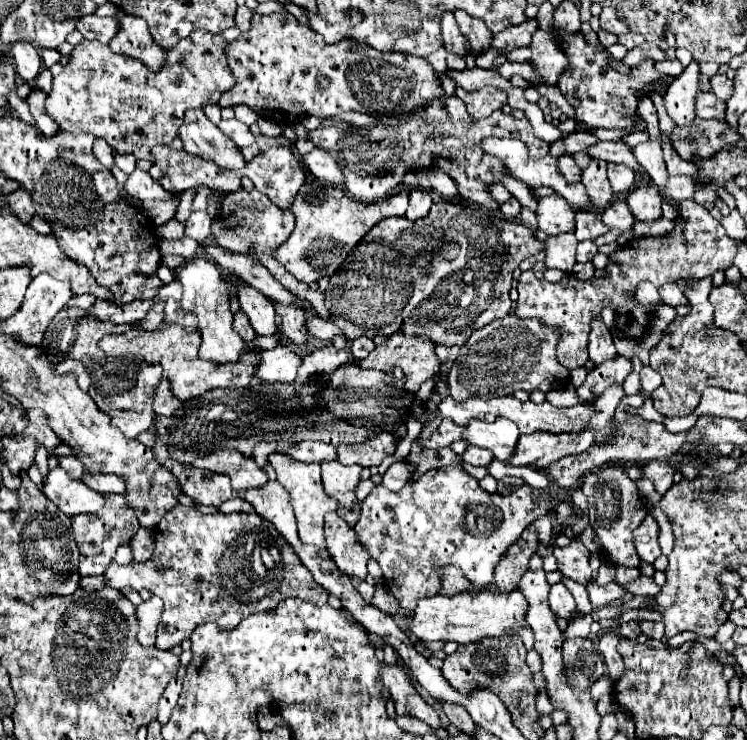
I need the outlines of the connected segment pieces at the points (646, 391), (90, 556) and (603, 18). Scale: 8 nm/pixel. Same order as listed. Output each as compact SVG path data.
M651 367L641 369L641 395L647 399L661 385L661 375Z
M105 495L105 507L97 513L83 513L73 517L73 537L81 551L79 573L81 575L103 575L105 567L115 557L119 545L129 545L137 533L139 523L135 513L127 507L123 495Z
M603 7L601 15L599 15L599 21L601 21L601 29L607 31L607 33L615 33L615 35L623 35L627 33L627 25L623 25L623 21L617 17L615 9L613 7Z

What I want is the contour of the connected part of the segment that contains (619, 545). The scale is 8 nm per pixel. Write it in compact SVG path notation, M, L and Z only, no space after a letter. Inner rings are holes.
M611 465L611 467L603 467L599 471L589 473L583 479L581 491L589 501L589 519L591 519L591 527L595 531L597 539L601 541L601 555L621 567L639 567L641 559L635 553L631 533L645 519L647 507L645 507L643 499L639 497L635 481L629 479L629 475L623 471L623 467Z

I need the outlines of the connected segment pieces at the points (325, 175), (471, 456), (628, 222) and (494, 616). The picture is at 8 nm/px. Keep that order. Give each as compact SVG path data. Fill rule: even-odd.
M313 149L311 153L307 153L303 157L305 167L309 169L309 173L327 185L341 185L343 183L343 171L339 169L337 161L323 149Z
M469 445L467 451L463 453L463 461L469 465L483 465L487 467L493 461L493 453L487 449L479 449L477 445Z
M623 199L613 201L605 211L603 211L603 223L609 229L621 229L621 231L631 231L635 225L635 217L627 209L627 203Z
M489 591L481 593L457 593L453 597L435 595L431 599L419 601L415 613L405 615L407 627L415 637L423 641L453 641L457 645L475 643L483 637L501 637L515 633L515 627L525 625L527 601L519 591L493 595Z

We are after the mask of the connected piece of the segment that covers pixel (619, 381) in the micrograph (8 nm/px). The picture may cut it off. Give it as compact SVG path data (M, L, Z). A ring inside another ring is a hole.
M619 355L613 361L593 367L589 371L585 383L577 389L577 397L583 401L597 401L599 395L605 389L609 389L611 385L623 385L623 381L631 373L631 369L633 369L633 363Z

